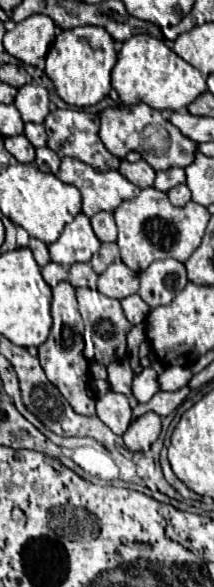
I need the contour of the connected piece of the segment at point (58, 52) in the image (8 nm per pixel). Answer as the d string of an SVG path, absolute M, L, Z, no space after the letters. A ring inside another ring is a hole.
M81 26L63 30L55 38L47 54L45 74L51 78L61 100L77 108L87 108L101 102L109 94L111 90L109 74L111 68L115 66L115 60L117 52L113 48L113 38L107 34L107 30L101 26Z

